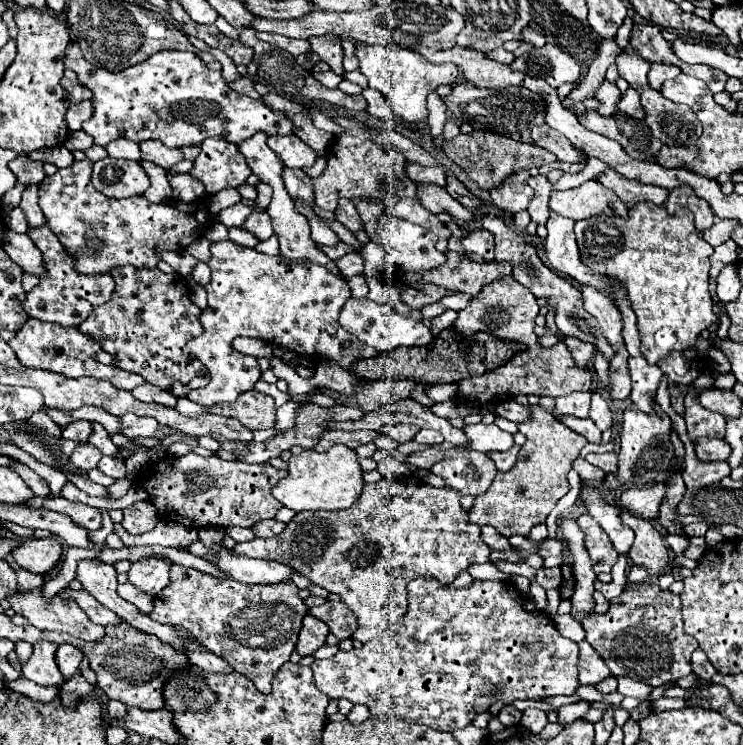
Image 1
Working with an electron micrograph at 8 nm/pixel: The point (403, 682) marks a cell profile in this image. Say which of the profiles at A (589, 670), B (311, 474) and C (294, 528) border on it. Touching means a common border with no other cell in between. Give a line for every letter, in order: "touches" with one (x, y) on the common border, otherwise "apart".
A: touches (576, 665)
B: apart
C: touches (408, 602)

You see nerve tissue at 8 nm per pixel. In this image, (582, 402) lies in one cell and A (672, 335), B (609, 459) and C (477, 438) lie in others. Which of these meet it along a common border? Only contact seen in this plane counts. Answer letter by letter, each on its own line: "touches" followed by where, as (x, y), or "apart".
A: apart
B: apart
C: apart

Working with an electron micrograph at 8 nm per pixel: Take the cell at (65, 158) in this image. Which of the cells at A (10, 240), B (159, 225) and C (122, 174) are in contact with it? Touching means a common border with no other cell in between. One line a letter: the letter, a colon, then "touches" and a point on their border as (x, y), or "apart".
A: apart
B: touches (67, 166)
C: apart

